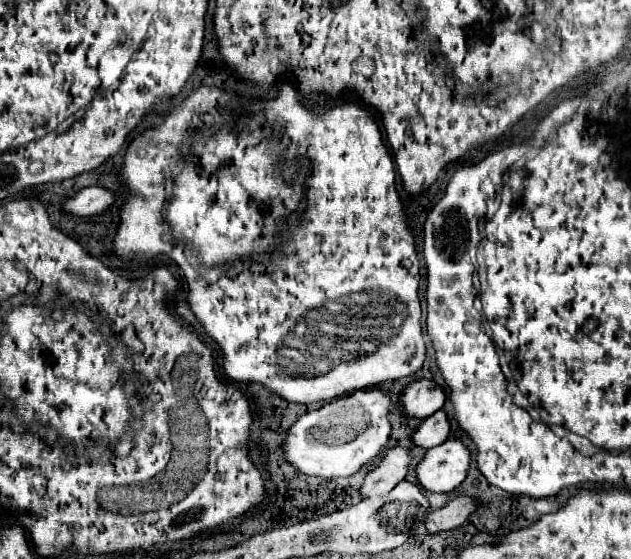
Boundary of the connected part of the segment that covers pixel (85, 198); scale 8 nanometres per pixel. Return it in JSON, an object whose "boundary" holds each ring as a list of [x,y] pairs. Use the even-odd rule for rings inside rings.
{"boundary":[[[86,187],[86,189],[78,191],[74,197],[70,197],[62,205],[62,211],[66,215],[84,217],[84,215],[102,213],[112,203],[114,203],[114,193],[110,193],[108,189],[102,189],[102,187]]]}

